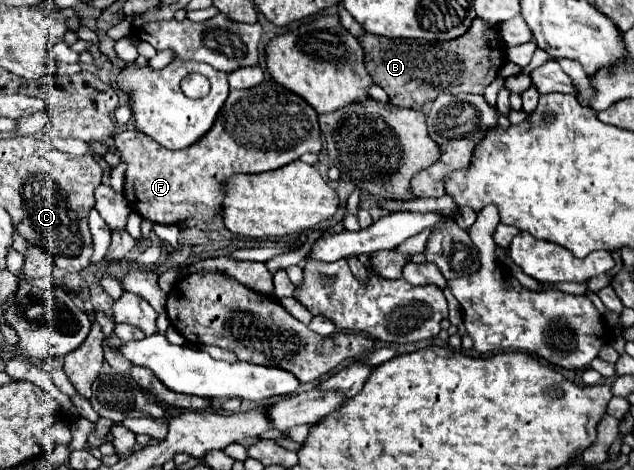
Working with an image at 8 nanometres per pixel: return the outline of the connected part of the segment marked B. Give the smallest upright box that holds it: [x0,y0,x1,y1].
[360,17,508,109]

